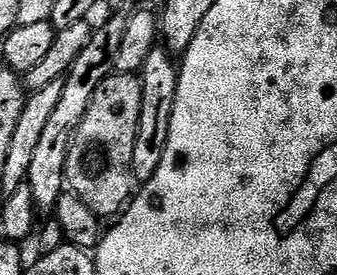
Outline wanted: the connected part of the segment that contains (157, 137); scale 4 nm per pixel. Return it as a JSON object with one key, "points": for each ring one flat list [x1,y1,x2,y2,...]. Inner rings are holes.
{"points":[[157,48,146,56,146,64,138,71,138,77,142,84,142,116,138,120,132,172,135,181,143,184,151,180,154,172,158,172,158,164,162,164,162,152,166,152,166,140,170,136,170,116,174,112,180,75,173,55,167,49]]}

